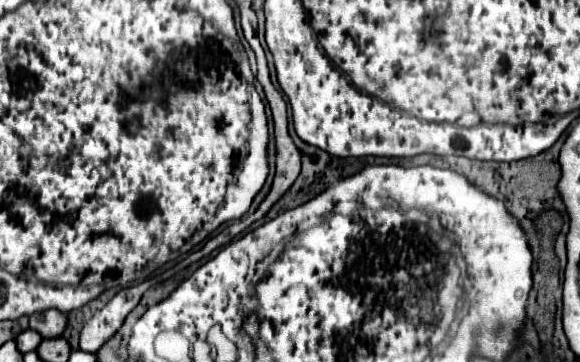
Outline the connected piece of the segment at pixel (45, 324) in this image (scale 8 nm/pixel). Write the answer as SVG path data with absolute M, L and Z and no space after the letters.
M43 310L29 316L29 328L39 332L43 338L57 338L63 334L67 314L59 310Z

